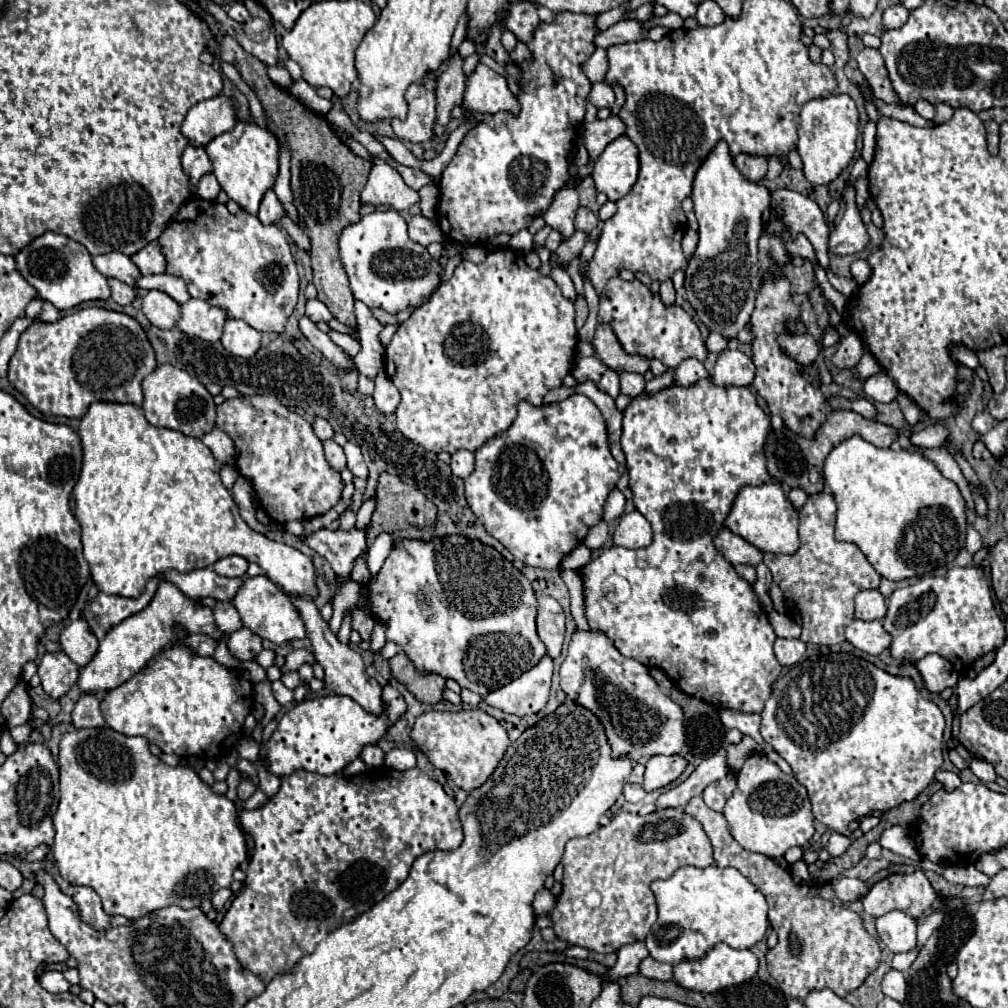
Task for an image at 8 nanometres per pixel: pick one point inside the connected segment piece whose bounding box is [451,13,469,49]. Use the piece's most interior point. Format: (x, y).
(460, 32)

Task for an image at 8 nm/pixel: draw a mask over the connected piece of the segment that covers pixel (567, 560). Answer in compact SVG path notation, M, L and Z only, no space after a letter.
M581 542L561 562L563 569L581 569L591 560L591 551Z

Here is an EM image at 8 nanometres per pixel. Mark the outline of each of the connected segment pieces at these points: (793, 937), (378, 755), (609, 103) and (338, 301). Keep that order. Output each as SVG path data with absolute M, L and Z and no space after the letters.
M693 797L687 807L685 813L693 815L705 829L705 833L709 835L711 843L713 843L713 851L715 851L715 865L717 867L735 867L739 873L743 873L747 879L751 879L751 883L765 895L767 905L769 905L769 921L773 925L773 929L779 935L779 943L767 951L767 967L771 977L779 983L779 987L783 989L783 993L787 997L795 997L795 999L803 999L811 989L823 989L829 987L831 991L835 991L839 997L845 997L847 993L859 989L863 985L863 981L879 967L881 959L881 950L878 941L863 927L861 917L841 905L835 905L831 901L819 899L815 897L815 889L813 887L799 887L793 883L791 873L779 865L775 865L773 859L759 855L759 853L751 853L747 849L743 849L729 833L727 829L727 821L721 813L711 811L701 797Z
M367 745L363 751L361 751L361 759L367 763L367 767L377 767L383 763L385 759L385 753L379 745Z
M593 83L593 89L591 89L591 93L589 93L589 101L591 101L597 109L613 107L613 105L615 105L615 93L613 93L611 85L607 85L607 83Z
M229 35L217 45L217 53L223 61L235 63L243 81L257 93L265 113L277 123L289 141L291 147L291 189L299 219L305 225L305 233L311 241L311 263L313 263L313 285L317 289L319 301L323 301L337 321L355 325L355 299L345 277L345 269L337 257L339 233L345 225L357 223L361 219L361 191L369 179L371 161L355 155L327 125L325 117L305 109L295 97L281 91L269 77L267 67L243 51L243 47Z

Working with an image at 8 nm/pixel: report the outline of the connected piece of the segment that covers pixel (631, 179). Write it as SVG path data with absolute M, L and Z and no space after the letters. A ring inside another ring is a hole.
M621 135L611 141L601 157L595 161L593 181L599 193L605 193L609 201L619 201L635 185L639 175L639 151L637 145Z

